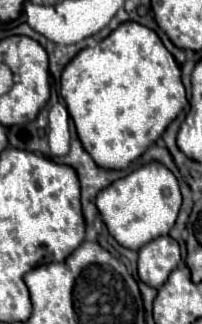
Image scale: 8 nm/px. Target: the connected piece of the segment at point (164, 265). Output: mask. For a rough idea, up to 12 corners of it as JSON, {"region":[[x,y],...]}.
{"region":[[168,235],[140,249],[138,277],[158,289],[178,263]]}

